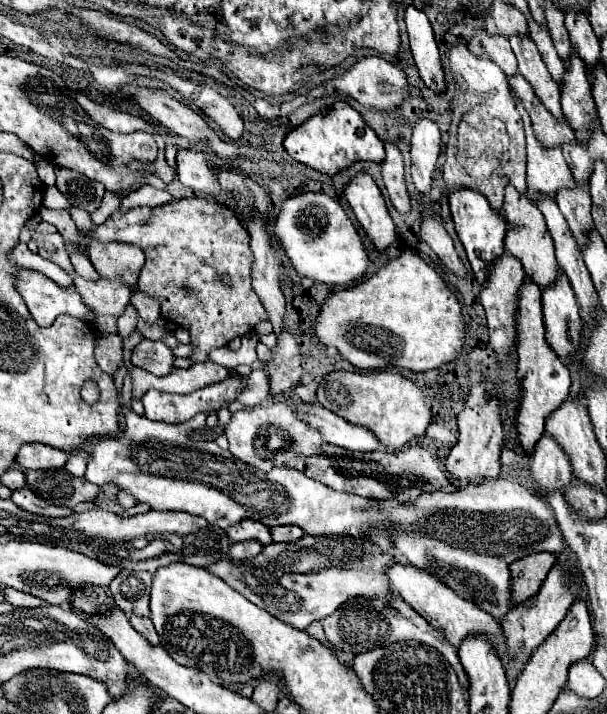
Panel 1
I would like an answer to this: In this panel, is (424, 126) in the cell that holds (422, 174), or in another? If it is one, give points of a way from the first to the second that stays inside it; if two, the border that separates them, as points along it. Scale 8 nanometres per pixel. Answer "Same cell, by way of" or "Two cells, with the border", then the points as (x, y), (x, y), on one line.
Same cell, by way of (428, 150)

